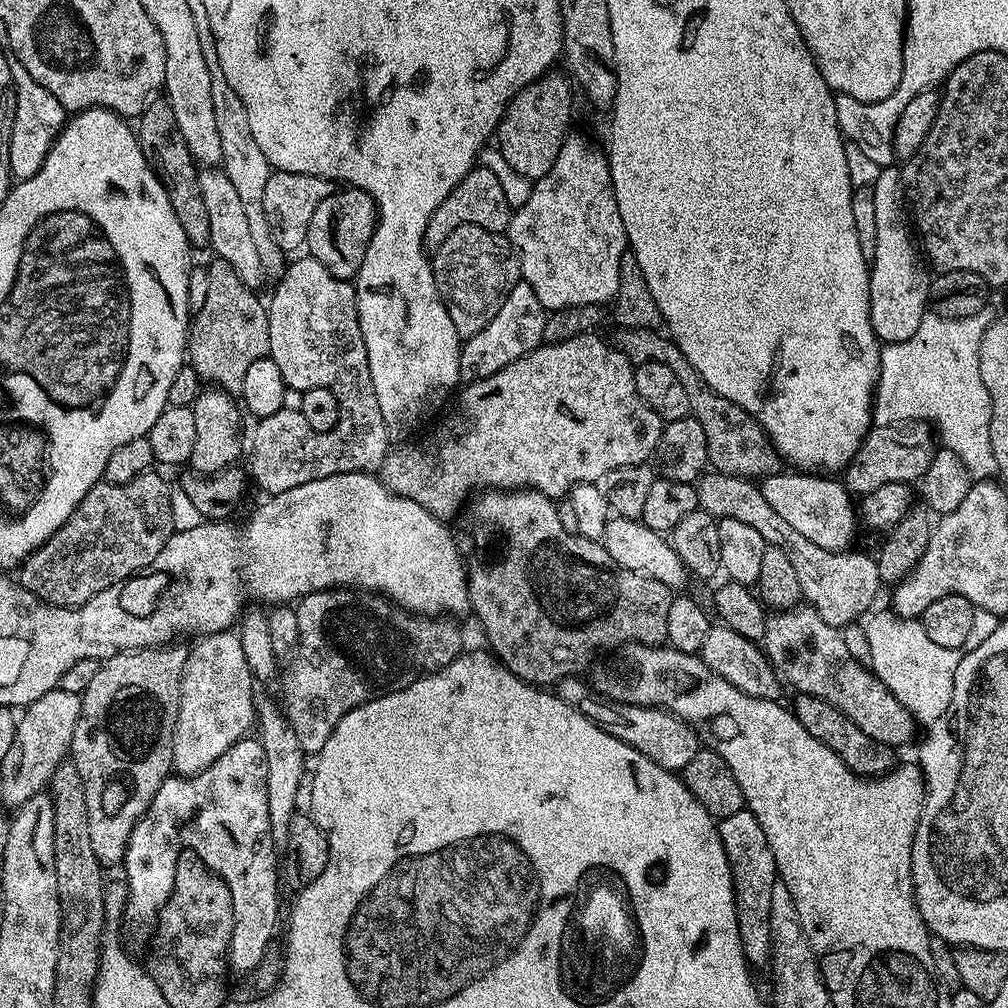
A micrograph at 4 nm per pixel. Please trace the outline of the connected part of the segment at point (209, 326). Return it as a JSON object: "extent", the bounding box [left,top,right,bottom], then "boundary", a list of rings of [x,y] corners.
{"extent":[186,260,269,394],"boundary":[[[225,260],[213,261],[206,268],[210,280],[206,302],[190,320],[186,360],[201,381],[238,394],[242,390],[242,378],[246,378],[246,369],[258,358],[269,355],[268,309],[253,289],[244,287]]]}

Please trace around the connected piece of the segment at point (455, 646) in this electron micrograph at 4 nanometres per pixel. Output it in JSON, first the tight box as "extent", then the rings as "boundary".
{"extent":[282,588,462,754],"boundary":[[[330,588],[326,592],[311,592],[310,595],[304,597],[303,600],[295,605],[295,610],[298,614],[300,641],[296,643],[294,655],[287,661],[287,664],[289,664],[288,673],[284,676],[284,700],[282,699],[282,707],[284,715],[287,716],[290,726],[300,743],[300,748],[305,754],[319,754],[322,746],[326,746],[334,726],[338,726],[338,722],[346,714],[350,714],[350,710],[362,706],[374,696],[383,696],[385,692],[397,692],[413,684],[420,676],[427,676],[429,672],[437,672],[438,669],[446,667],[450,662],[454,662],[454,658],[460,655],[462,651],[460,628],[452,621],[455,619],[449,618],[444,614],[433,618],[431,616],[421,616],[415,612],[405,612],[400,605],[392,603],[388,597],[374,592],[353,590],[351,588]]]}

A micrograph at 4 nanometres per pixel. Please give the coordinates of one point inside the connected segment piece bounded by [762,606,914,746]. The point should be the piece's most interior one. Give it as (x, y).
(808, 650)

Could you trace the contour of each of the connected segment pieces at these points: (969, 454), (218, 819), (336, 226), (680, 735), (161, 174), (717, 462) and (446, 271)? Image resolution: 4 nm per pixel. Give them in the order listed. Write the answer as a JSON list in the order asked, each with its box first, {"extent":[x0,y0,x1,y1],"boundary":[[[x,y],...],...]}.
[{"extent":[872,306,998,481],"boundary":[[[989,306],[978,314],[961,320],[942,318],[931,310],[925,312],[918,330],[906,342],[884,344],[880,350],[880,377],[876,380],[876,390],[872,398],[872,423],[875,427],[894,426],[909,422],[927,422],[934,429],[939,443],[958,454],[962,464],[973,481],[987,480],[997,475],[994,449],[990,447],[990,414],[992,403],[982,382],[980,369],[980,343],[982,334],[990,322],[998,315],[997,309]]]},{"extent":[122,738,282,973],"boundary":[[[245,738],[234,742],[234,746],[230,746],[230,750],[226,750],[226,754],[222,754],[222,758],[214,758],[214,762],[210,762],[210,766],[206,766],[206,770],[202,770],[198,775],[182,776],[172,774],[169,775],[167,780],[162,782],[162,786],[158,786],[158,794],[154,794],[154,802],[146,810],[144,817],[134,826],[134,830],[130,834],[128,845],[124,851],[122,869],[124,868],[124,876],[128,879],[128,901],[124,904],[124,916],[130,923],[137,924],[140,928],[146,927],[147,924],[148,927],[155,925],[162,906],[166,906],[166,902],[172,893],[176,860],[180,857],[181,849],[196,852],[198,858],[202,858],[202,862],[210,871],[215,872],[216,875],[224,879],[226,886],[230,890],[230,898],[234,906],[234,930],[230,938],[228,966],[233,973],[254,971],[263,962],[264,955],[267,954],[268,947],[272,944],[272,935],[276,932],[276,919],[280,916],[280,883],[282,880],[281,873],[278,871],[278,856],[276,860],[278,846],[270,834],[270,810],[266,810],[266,750],[262,750],[259,739]]]},{"extent":[307,187,376,280],"boundary":[[[345,187],[322,198],[322,202],[318,202],[318,210],[314,210],[314,218],[310,218],[307,251],[315,260],[322,262],[330,274],[352,280],[362,266],[362,258],[366,258],[366,246],[370,246],[370,238],[376,229],[376,217],[375,202],[361,188]]]},{"extent":[554,676,702,774],"boundary":[[[576,676],[562,678],[554,685],[555,695],[565,700],[567,704],[575,704],[576,709],[582,715],[594,721],[606,734],[626,742],[626,746],[634,746],[634,750],[638,750],[638,754],[646,754],[646,758],[650,758],[650,762],[662,766],[662,770],[677,774],[683,773],[684,768],[690,766],[690,758],[694,758],[694,754],[702,751],[700,735],[685,720],[679,720],[672,712],[668,712],[664,708],[651,708],[650,706],[638,706],[637,704],[620,704],[617,700],[605,700],[599,694],[587,694],[588,696],[584,696],[579,700],[576,698],[576,682],[578,682]]]},{"extent":[135,98,210,245],"boundary":[[[153,98],[140,113],[138,123],[140,128],[138,124],[135,133],[140,140],[142,154],[162,182],[170,198],[170,206],[174,206],[174,214],[178,214],[178,222],[182,222],[182,230],[186,230],[189,245],[207,245],[210,238],[210,218],[206,214],[206,202],[202,202],[202,190],[198,186],[198,165],[182,138],[182,130],[178,130],[178,122],[174,122],[174,110],[168,105],[167,99]]]},{"extent":[618,328,782,478],"boundary":[[[626,328],[619,334],[618,347],[627,354],[629,360],[636,364],[645,364],[651,360],[662,362],[678,374],[678,382],[686,386],[688,395],[688,411],[695,420],[702,422],[702,430],[706,430],[706,450],[708,463],[713,469],[727,476],[743,476],[745,478],[763,478],[773,476],[781,471],[782,457],[772,445],[772,439],[762,430],[760,423],[742,406],[730,402],[730,398],[722,398],[710,386],[706,386],[706,378],[686,362],[686,358],[678,350],[671,339],[659,336],[659,331],[650,328]]]},{"extent":[430,224,522,338],"boundary":[[[473,224],[455,228],[446,238],[446,242],[442,242],[435,248],[430,263],[440,296],[450,314],[450,322],[454,322],[454,330],[458,330],[461,338],[478,334],[478,330],[482,330],[482,326],[486,326],[486,322],[490,322],[490,318],[498,314],[502,302],[506,302],[506,294],[510,294],[510,290],[514,290],[514,286],[522,280],[520,257],[516,255],[516,250],[507,235],[491,232]]]}]

